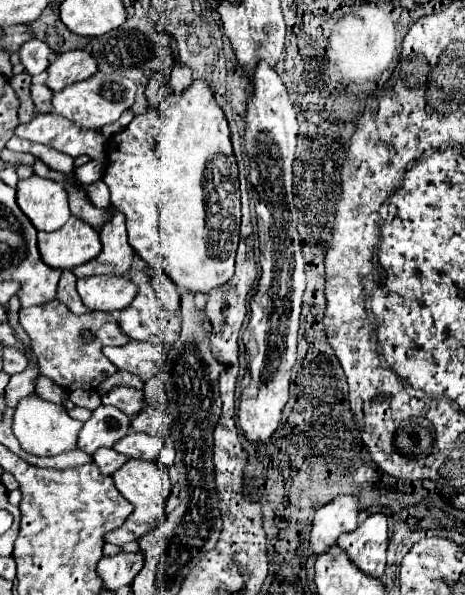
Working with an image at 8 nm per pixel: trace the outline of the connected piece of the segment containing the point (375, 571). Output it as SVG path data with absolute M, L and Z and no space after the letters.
M381 513L369 515L353 533L345 533L337 539L337 545L355 567L371 577L381 577L385 571L387 543L387 517Z

